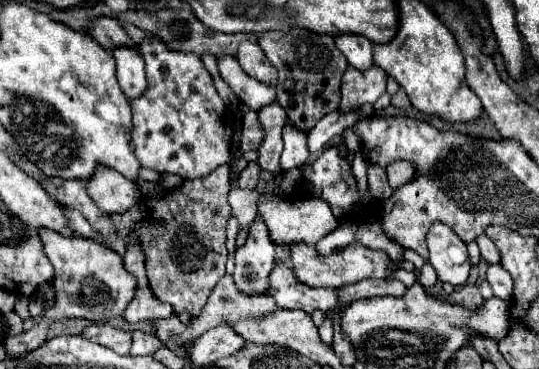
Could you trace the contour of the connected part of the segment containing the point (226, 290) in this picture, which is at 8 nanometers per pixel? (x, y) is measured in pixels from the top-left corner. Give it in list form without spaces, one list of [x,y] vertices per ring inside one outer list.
[[[224,275],[224,277],[216,283],[216,289],[212,289],[206,307],[202,309],[202,313],[200,313],[196,319],[192,319],[192,321],[185,325],[177,315],[172,314],[168,319],[156,319],[152,321],[152,325],[154,325],[156,333],[158,333],[158,337],[160,337],[166,345],[168,345],[168,335],[170,335],[170,333],[176,333],[176,341],[168,345],[168,349],[174,351],[174,349],[180,347],[186,339],[190,339],[190,337],[200,337],[202,333],[206,333],[206,331],[212,329],[212,327],[218,327],[220,323],[234,323],[234,321],[240,321],[240,319],[244,319],[244,317],[248,317],[248,315],[266,315],[266,313],[272,313],[272,311],[276,311],[276,309],[278,309],[278,307],[276,307],[276,303],[274,303],[270,297],[262,297],[262,295],[260,295],[260,297],[248,297],[246,293],[236,293],[236,285],[234,285],[234,281],[232,281],[232,275]]]

